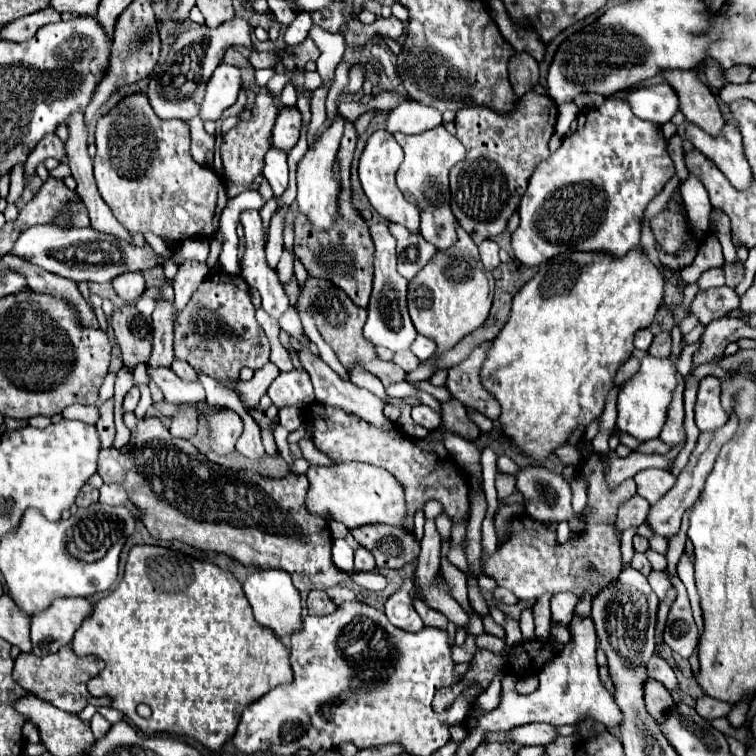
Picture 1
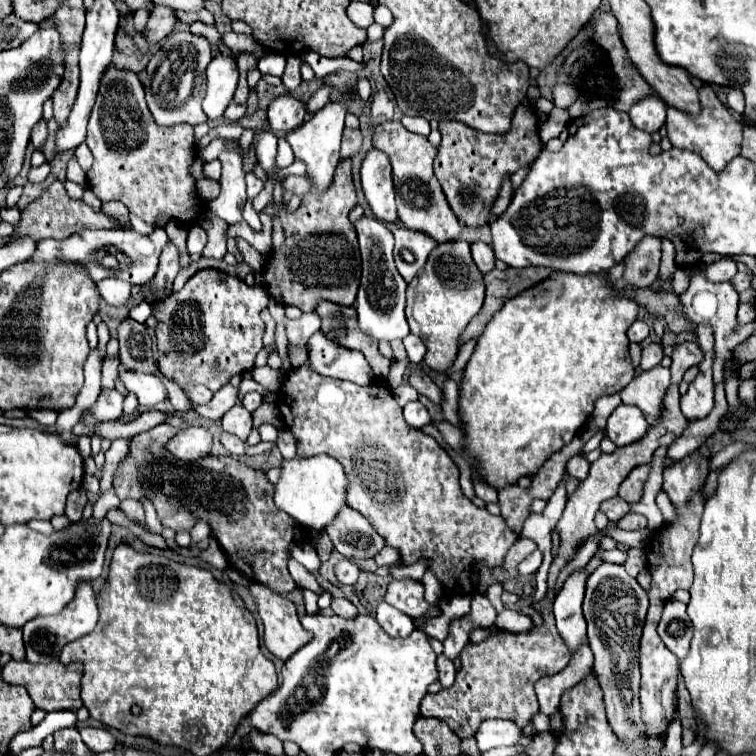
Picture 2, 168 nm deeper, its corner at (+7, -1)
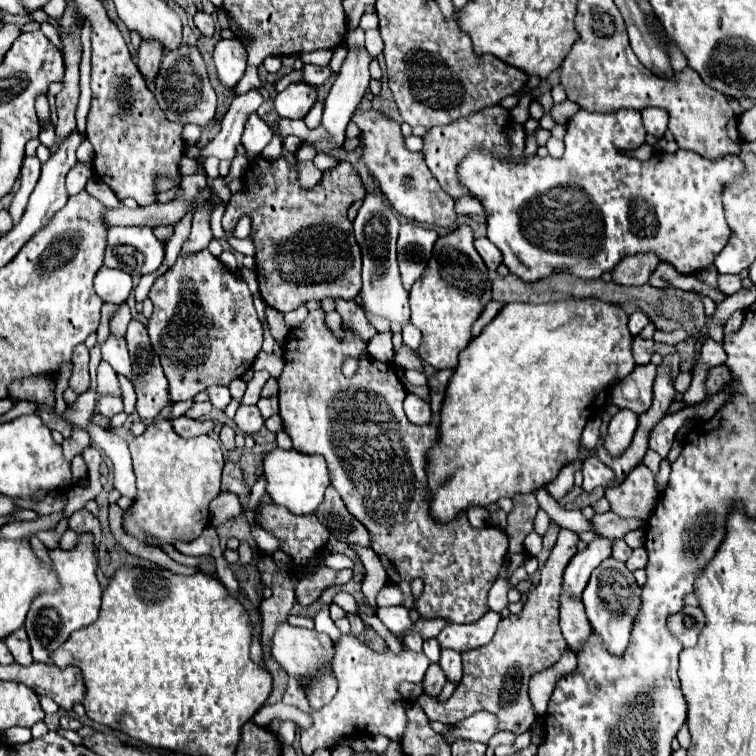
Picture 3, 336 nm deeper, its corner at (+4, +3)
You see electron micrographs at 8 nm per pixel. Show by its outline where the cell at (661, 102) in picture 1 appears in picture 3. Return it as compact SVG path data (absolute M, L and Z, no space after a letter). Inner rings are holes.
M644 108L642 122L644 122L644 128L648 134L662 138L666 132L666 126L668 126L668 114L660 108Z

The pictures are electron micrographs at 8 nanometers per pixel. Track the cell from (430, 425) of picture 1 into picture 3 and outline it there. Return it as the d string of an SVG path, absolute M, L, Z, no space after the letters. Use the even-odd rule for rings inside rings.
M408 394L404 400L404 412L408 416L408 420L412 424L428 424L432 418L432 410L430 404L424 402L420 396L416 394Z

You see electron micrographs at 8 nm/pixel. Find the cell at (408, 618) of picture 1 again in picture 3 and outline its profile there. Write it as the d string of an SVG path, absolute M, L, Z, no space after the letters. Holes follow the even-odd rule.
M388 606L388 608L378 608L378 618L386 624L386 628L400 636L404 632L408 632L414 626L414 620L408 614L408 608L402 606Z

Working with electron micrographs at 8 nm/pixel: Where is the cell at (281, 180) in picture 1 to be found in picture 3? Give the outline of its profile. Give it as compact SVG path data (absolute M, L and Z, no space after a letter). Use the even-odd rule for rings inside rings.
M250 114L242 134L242 144L246 146L246 150L250 154L260 154L272 140L272 136L274 132L270 130L270 126L258 114Z

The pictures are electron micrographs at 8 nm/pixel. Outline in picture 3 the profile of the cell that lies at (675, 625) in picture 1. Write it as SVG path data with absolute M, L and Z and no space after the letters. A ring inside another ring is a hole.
M684 606L680 612L668 616L666 626L684 648L694 648L696 638L704 626L704 614L696 606Z

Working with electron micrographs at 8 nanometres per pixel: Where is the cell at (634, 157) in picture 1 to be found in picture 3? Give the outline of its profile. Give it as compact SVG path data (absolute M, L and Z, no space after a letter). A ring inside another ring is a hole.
M578 110L568 122L564 136L566 152L562 158L532 156L522 162L525 148L523 125L511 123L508 142L512 152L508 158L494 158L490 152L470 152L460 168L460 182L478 198L488 216L488 240L502 252L504 264L526 282L536 282L554 270L570 270L580 278L600 278L612 270L624 256L654 250L660 260L670 262L682 274L694 274L706 268L728 244L732 230L724 218L724 188L744 176L744 162L738 154L720 160L704 160L702 156L678 150L672 154L656 152L650 160L634 160L628 152L646 142L646 130L638 110L618 110L592 114Z

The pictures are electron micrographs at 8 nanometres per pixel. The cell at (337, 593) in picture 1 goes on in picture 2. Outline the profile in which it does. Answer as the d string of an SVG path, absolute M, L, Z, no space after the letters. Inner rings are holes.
M335 598L335 600L331 602L331 608L333 608L333 612L335 612L337 616L349 618L349 620L353 620L353 618L359 614L357 608L355 608L349 600L339 600L339 598Z

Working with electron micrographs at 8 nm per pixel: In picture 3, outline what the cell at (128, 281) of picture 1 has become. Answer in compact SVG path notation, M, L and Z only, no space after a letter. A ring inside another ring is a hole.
M102 266L94 278L94 290L104 302L122 304L132 290L132 278L120 270Z

